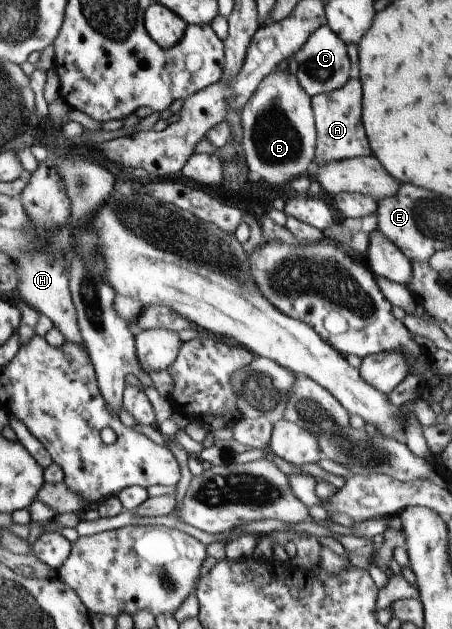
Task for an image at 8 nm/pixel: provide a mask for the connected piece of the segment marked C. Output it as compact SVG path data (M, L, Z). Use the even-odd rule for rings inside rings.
M326 25L318 28L317 32L313 33L312 37L309 37L301 49L292 56L292 59L295 63L294 72L297 80L309 98L340 89L352 79L347 44Z

